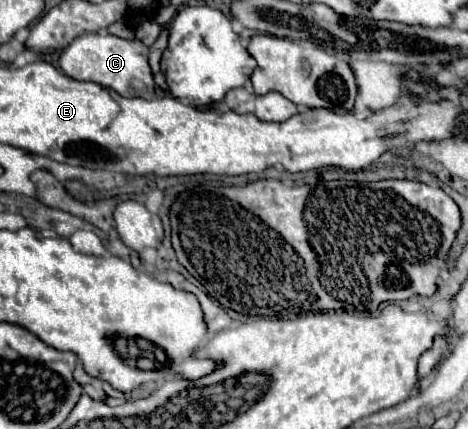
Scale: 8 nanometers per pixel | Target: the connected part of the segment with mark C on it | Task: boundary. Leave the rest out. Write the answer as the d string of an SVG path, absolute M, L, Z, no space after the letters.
M83 33L73 43L69 43L59 55L59 69L79 81L93 81L103 87L117 91L119 95L141 95L155 97L155 81L149 67L149 49L139 41L121 39L115 35L99 35L99 33Z

